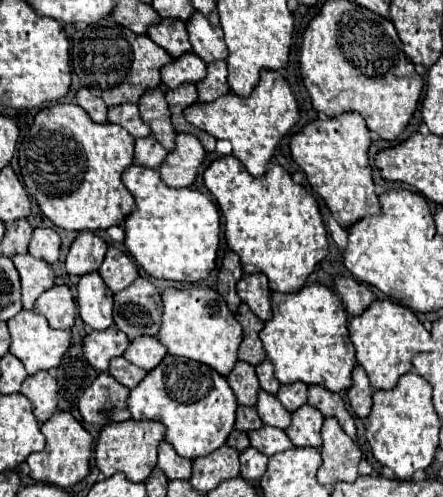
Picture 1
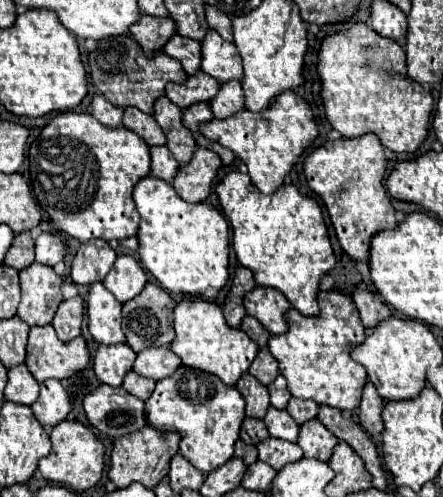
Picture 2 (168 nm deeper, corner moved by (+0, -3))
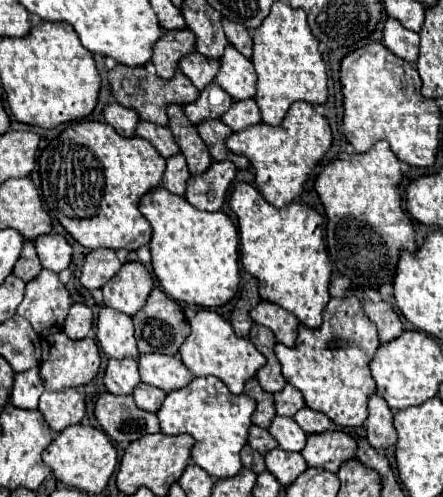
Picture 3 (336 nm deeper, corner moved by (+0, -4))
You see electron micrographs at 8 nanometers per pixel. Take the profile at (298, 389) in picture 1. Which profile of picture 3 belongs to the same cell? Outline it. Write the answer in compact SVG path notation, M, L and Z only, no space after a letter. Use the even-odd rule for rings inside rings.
M310 408L298 410L294 420L308 434L322 434L322 432L326 432L330 428L330 420L322 412L316 412L316 410L310 410Z

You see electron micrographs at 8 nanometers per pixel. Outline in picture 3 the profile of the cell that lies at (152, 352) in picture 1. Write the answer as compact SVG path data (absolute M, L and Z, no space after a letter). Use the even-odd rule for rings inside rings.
M142 354L138 362L142 382L164 392L180 390L182 386L188 386L194 378L194 374L184 366L184 362L178 356Z

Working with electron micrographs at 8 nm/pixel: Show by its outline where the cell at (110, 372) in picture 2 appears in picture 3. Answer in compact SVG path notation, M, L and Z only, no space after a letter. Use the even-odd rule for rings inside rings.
M132 358L110 360L104 374L104 384L110 394L120 394L120 396L132 394L134 388L140 384L138 362Z

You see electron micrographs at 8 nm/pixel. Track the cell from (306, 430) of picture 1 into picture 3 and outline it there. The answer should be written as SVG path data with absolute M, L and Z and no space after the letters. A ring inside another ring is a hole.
M328 430L322 434L310 434L302 456L308 466L318 466L330 472L338 472L340 466L356 458L358 442L340 430Z

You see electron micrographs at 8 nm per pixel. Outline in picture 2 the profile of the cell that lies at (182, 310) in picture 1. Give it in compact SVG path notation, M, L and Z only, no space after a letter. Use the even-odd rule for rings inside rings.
M204 299L180 301L174 307L174 331L176 337L170 343L170 349L182 359L182 363L188 367L202 369L206 373L214 373L226 385L236 385L240 375L248 371L250 363L258 353L258 345L252 343L244 331L230 327L224 321L222 307L212 301Z

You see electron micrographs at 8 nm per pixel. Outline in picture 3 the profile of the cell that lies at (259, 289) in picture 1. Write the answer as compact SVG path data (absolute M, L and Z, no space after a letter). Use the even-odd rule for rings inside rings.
M260 302L252 312L252 320L256 324L262 324L270 328L276 336L276 340L288 348L296 346L296 336L298 336L298 318L292 312L286 312L284 308L272 304L272 302Z

